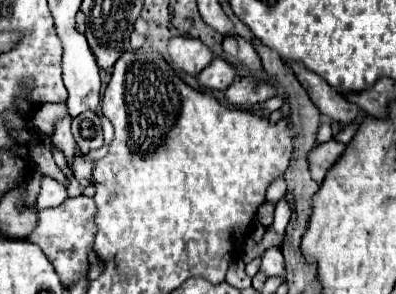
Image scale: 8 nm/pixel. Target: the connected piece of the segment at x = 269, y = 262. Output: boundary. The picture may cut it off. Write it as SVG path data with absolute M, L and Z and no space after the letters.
M273 245L273 247L269 247L269 249L265 251L263 263L261 263L261 271L267 273L269 277L275 277L275 275L283 275L283 273L285 273L283 255L281 255L279 245Z

